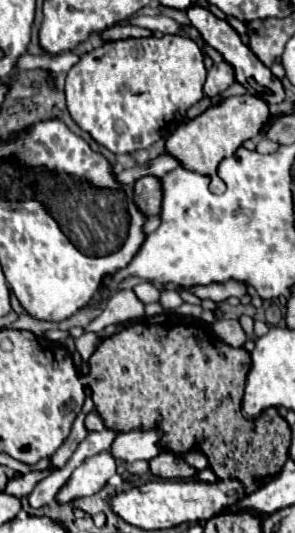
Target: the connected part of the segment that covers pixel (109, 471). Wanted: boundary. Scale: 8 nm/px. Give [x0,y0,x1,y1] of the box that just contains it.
[57,449,115,503]

